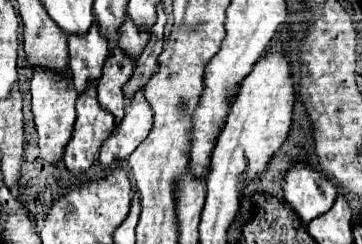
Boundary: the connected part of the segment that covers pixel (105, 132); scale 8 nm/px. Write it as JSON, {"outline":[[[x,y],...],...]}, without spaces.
{"outline":[[[91,85],[87,93],[77,99],[77,119],[73,125],[71,141],[65,145],[63,161],[73,173],[87,171],[95,161],[101,143],[115,129],[115,119],[111,113],[101,109],[97,103],[97,85]]]}

